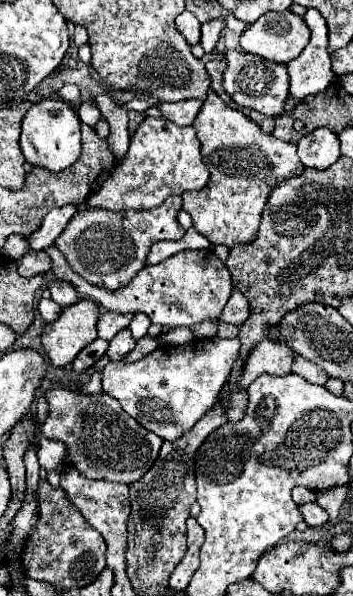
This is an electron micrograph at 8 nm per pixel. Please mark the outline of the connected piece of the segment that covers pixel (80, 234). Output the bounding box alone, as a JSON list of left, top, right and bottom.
[56,196,186,290]

